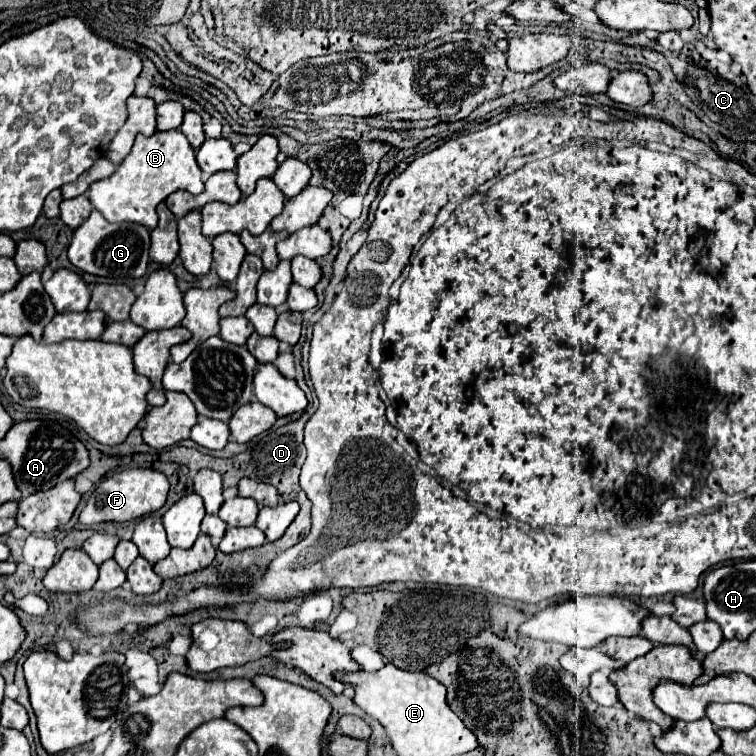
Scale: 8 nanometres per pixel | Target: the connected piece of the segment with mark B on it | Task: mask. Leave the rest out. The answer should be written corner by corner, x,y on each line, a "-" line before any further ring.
156,131
152,137
138,135
132,151
118,165
116,173
104,181
96,181
88,189
88,199
110,223
130,221
154,229
158,225
158,203
180,189
192,195
204,191
202,171
194,159
194,149
180,131

